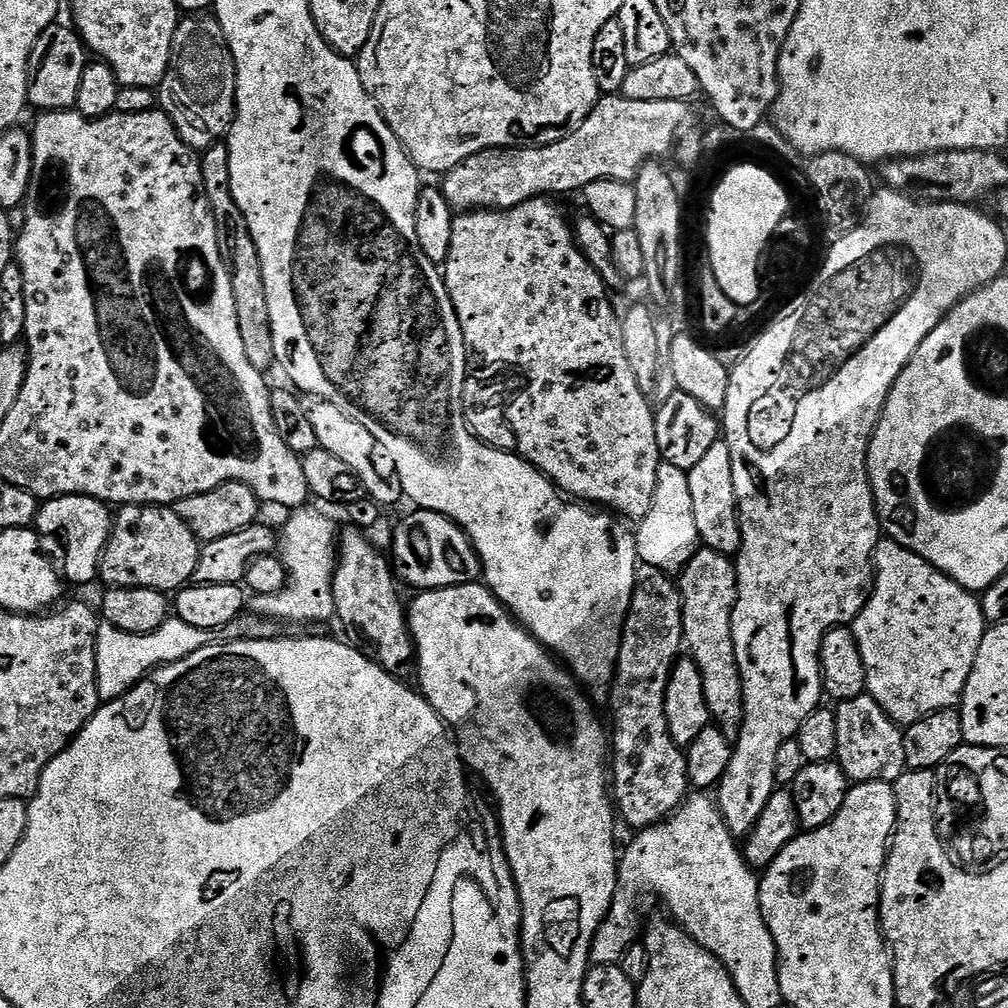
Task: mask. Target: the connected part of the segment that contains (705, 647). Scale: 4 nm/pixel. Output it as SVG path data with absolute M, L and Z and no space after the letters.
M701 547L690 558L683 572L678 576L680 598L684 602L682 613L682 640L690 651L690 658L702 674L702 690L706 694L706 706L711 723L722 730L726 739L735 742L744 725L744 691L740 681L738 662L734 654L732 637L732 611L736 605L736 566L729 557L713 548Z

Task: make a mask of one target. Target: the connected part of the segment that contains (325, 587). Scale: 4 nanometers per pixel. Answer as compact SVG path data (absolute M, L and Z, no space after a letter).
M313 506L295 509L284 524L278 540L278 555L288 572L288 582L278 594L253 595L250 608L260 618L273 622L289 620L292 624L320 624L332 620L336 614L332 575L336 573L338 555L338 527L328 516Z

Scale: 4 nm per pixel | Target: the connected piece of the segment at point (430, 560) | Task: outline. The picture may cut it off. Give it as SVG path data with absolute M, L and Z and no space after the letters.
M412 510L412 513L392 529L390 560L401 581L413 584L416 590L453 588L459 584L474 584L481 579L480 555L477 554L463 528L441 512Z

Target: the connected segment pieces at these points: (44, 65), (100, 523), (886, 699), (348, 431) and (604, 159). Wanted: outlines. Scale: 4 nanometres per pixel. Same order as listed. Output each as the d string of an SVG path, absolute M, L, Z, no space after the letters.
M63 23L51 24L38 38L32 52L30 79L28 82L28 103L41 113L62 112L75 109L78 98L78 85L82 82L84 65L89 63L90 56L84 47L80 33L75 27L63 28Z
M55 496L53 500L43 501L39 505L34 528L45 541L52 540L53 546L64 555L64 568L62 564L63 579L69 585L88 584L92 579L95 581L99 577L100 559L106 550L108 539L112 533L113 519L113 509L98 498L90 498L89 496Z
M881 539L874 553L874 583L866 606L857 614L850 625L854 638L858 642L858 650L862 650L862 666L866 666L866 692L873 696L882 706L882 710L893 722L901 726L907 726L934 714L936 711L944 711L947 708L955 709L964 697L966 690L966 678L970 678L970 670L974 670L974 658L978 658L978 646L982 646L982 638L986 631L984 611L980 608L980 600L961 584L939 572L933 564L928 564L918 554L914 554L909 548L904 548L896 540Z
M305 395L302 399L302 410L306 414L310 426L314 426L317 445L330 450L330 454L334 454L334 458L342 458L342 462L346 462L346 466L350 466L350 470L359 478L360 485L369 497L381 506L396 504L402 500L404 487L396 477L395 471L379 472L376 469L376 448L378 452L376 434L366 430L366 426L362 426L359 418L349 414L334 402L321 400L319 396Z
M604 94L601 95L599 102L594 106L594 110L590 110L590 114L586 118L586 122L582 122L582 126L575 128L570 134L566 134L566 138L555 140L553 144L543 142L537 143L535 146L513 146L510 148L488 148L484 152L479 152L477 156L471 156L462 161L458 166L454 166L449 172L443 173L442 191L446 202L453 210L503 210L513 208L527 200L547 197L548 192L576 192L579 193L586 186L590 186L590 182L598 182L599 180L623 180L625 182L635 181L638 170L642 165L647 164L649 160L660 160L664 155L673 151L674 145L685 127L684 124L688 120L689 105L685 102L634 102L630 98L626 98L623 94Z

